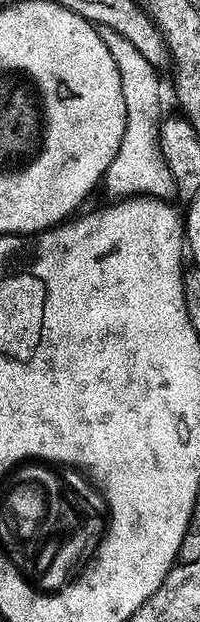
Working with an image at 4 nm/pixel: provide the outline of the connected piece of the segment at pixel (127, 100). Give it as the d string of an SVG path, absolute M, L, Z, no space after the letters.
M98 27L100 40L112 52L112 60L116 60L116 72L120 72L120 88L124 92L124 136L120 140L120 152L116 152L116 160L108 164L108 172L104 179L104 190L114 200L130 200L135 196L149 196L154 200L170 200L175 197L175 185L172 172L161 154L160 125L164 119L162 112L162 82L158 79L159 67L148 64L129 40L124 40L120 32L112 32L112 28Z

